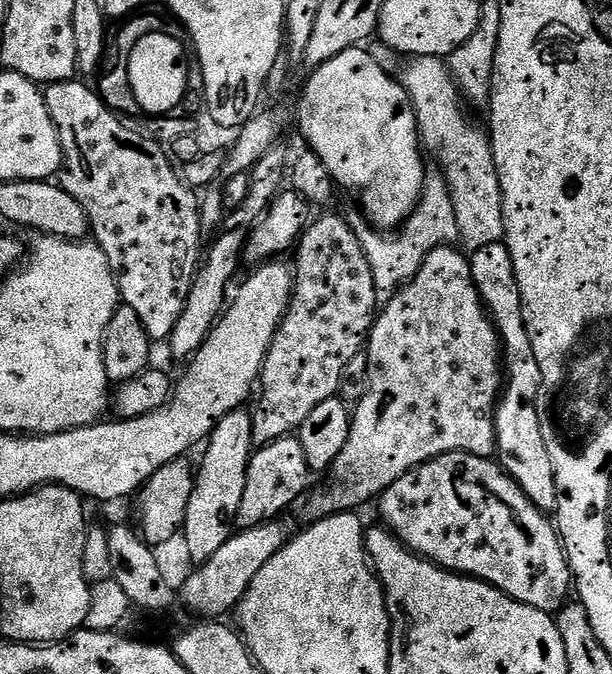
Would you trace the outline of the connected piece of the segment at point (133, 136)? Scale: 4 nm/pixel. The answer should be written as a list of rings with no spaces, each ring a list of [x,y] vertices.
[[[77,78],[67,80],[66,82],[58,82],[57,84],[49,84],[43,89],[46,110],[50,110],[50,118],[58,130],[60,141],[62,142],[62,150],[64,151],[64,166],[59,173],[58,183],[60,187],[66,190],[66,194],[70,194],[70,198],[74,198],[74,202],[78,202],[78,206],[82,206],[82,210],[86,210],[91,239],[102,250],[102,254],[106,254],[106,258],[110,262],[112,273],[116,275],[116,281],[120,287],[121,301],[138,314],[138,318],[141,319],[142,326],[145,328],[146,334],[152,342],[158,342],[158,340],[167,341],[171,337],[174,326],[186,306],[186,298],[190,294],[190,286],[192,285],[192,279],[196,276],[196,270],[202,264],[202,244],[200,248],[200,236],[202,236],[200,223],[201,201],[198,199],[197,194],[195,196],[180,181],[180,176],[176,173],[177,165],[170,159],[169,153],[165,149],[164,153],[150,137],[143,136],[138,129],[131,128],[128,125],[131,123],[125,117],[110,111],[104,105],[104,96],[95,87],[92,89],[88,84],[91,83]]]

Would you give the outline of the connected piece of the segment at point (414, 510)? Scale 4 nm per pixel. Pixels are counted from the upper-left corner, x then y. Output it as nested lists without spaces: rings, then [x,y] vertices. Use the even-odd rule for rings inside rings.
[[[465,452],[442,454],[438,458],[427,460],[425,464],[418,465],[414,470],[402,474],[402,478],[398,478],[398,482],[394,482],[379,496],[379,504],[380,516],[385,520],[381,521],[386,525],[388,531],[401,544],[407,546],[411,552],[415,552],[416,555],[423,556],[424,559],[432,561],[439,568],[446,568],[450,572],[458,572],[461,576],[470,576],[473,580],[485,580],[487,584],[492,584],[498,590],[502,590],[510,598],[514,598],[526,606],[534,606],[534,610],[542,610],[549,614],[555,614],[565,604],[569,603],[570,593],[574,588],[574,581],[572,579],[572,570],[568,567],[568,558],[564,554],[564,545],[561,541],[557,525],[549,519],[543,510],[538,506],[534,506],[534,502],[530,502],[530,498],[520,489],[518,482],[514,482],[511,476],[500,467],[495,459],[466,454]]]

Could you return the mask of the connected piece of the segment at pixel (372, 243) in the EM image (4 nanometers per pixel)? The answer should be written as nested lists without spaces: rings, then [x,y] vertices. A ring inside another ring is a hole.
[[[425,175],[424,189],[415,210],[408,219],[395,230],[373,228],[363,215],[351,217],[352,229],[360,239],[362,250],[366,254],[366,262],[370,262],[370,274],[374,274],[374,290],[377,301],[387,302],[404,284],[408,284],[422,270],[422,262],[426,262],[426,254],[430,250],[452,246],[460,240],[458,218],[454,214],[454,198],[448,189],[443,175]]]

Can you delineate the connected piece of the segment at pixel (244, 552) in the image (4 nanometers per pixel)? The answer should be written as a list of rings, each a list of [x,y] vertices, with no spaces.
[[[284,518],[267,520],[264,524],[237,531],[226,546],[210,558],[210,562],[199,565],[185,582],[182,589],[185,606],[197,612],[200,618],[224,618],[231,608],[233,611],[246,594],[250,582],[254,582],[258,570],[262,570],[262,566],[266,566],[266,562],[270,562],[293,535],[294,528],[286,521]]]

